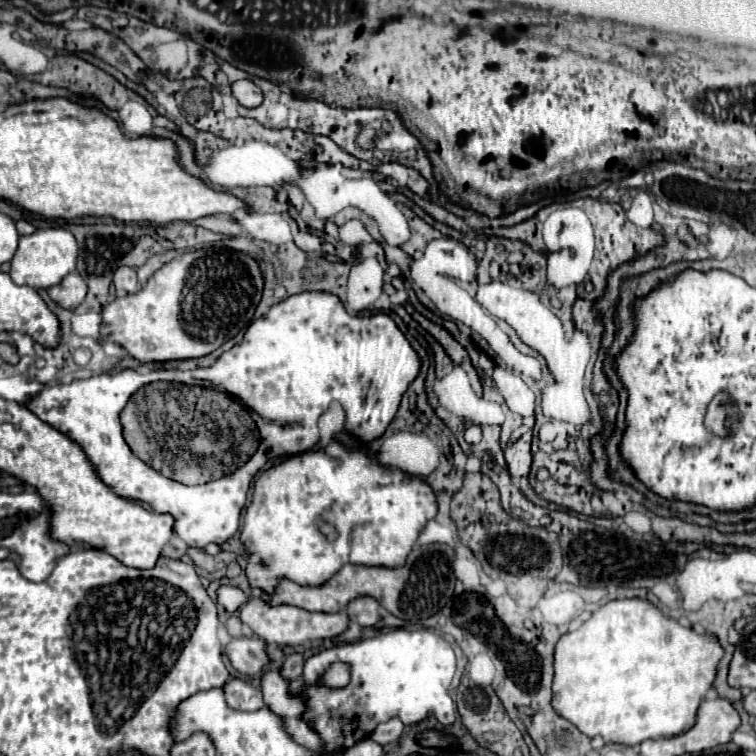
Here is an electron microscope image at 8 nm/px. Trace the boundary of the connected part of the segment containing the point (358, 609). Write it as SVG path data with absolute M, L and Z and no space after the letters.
M355 597L349 605L347 605L347 617L355 623L359 623L361 627L371 627L377 623L379 615L377 615L377 607L379 603L373 597Z

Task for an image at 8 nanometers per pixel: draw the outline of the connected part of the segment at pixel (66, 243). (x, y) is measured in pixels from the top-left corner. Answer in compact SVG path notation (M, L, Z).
M39 229L33 235L19 239L19 249L11 259L11 279L17 285L31 285L33 289L49 289L75 271L77 243L67 229Z

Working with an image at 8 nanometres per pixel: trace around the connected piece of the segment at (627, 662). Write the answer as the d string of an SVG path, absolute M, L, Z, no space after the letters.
M623 599L623 601L609 601L603 607L599 607L589 621L585 621L577 631L565 633L557 645L555 645L555 675L553 675L553 699L551 705L553 709L565 717L567 721L571 721L581 733L585 733L587 737L601 737L605 743L621 743L621 745L639 745L647 739L663 739L663 737L675 737L679 733L685 733L687 729L691 729L695 725L695 717L697 717L697 707L703 699L703 695L711 689L715 673L717 673L717 663L723 657L723 649L717 643L715 637L711 635L699 635L695 629L687 629L683 625L679 625L675 619L665 617L657 607L653 607L649 601L643 599Z

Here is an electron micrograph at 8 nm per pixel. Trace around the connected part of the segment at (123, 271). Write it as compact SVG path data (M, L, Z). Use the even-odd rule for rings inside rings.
M119 267L115 271L113 285L117 287L117 291L123 291L123 293L135 293L135 291L139 291L135 269L133 267Z

